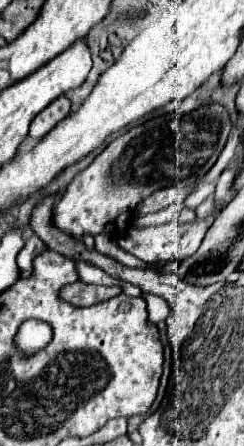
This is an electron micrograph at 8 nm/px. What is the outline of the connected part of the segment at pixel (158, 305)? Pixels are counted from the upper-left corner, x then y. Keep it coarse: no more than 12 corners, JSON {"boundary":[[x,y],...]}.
{"boundary":[[157,295],[141,297],[147,301],[147,313],[153,323],[169,315],[167,301]]}

